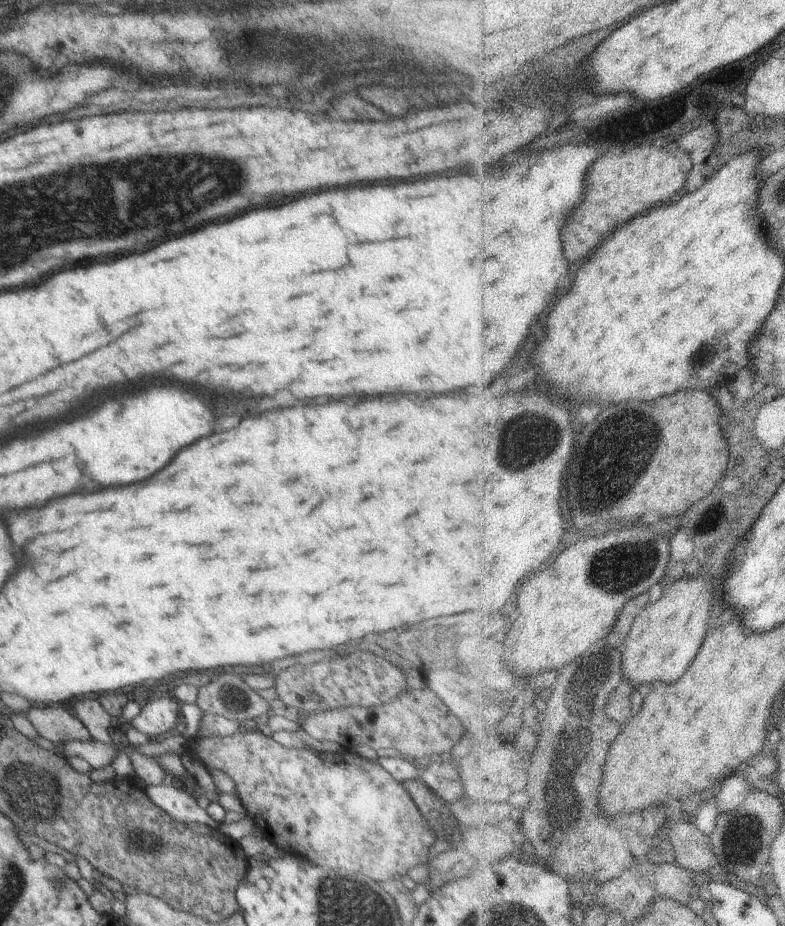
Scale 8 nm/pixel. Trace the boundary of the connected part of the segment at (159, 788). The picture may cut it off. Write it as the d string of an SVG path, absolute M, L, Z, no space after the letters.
M166 784L149 786L145 788L145 794L156 805L165 810L174 820L180 822L198 822L207 824L211 829L219 828L207 811L196 803L197 793L188 787L174 788Z

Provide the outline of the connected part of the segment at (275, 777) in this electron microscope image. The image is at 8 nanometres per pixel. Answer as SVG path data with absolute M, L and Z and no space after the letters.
M243 729L229 737L196 738L190 744L188 752L203 762L206 768L224 771L233 780L236 796L263 836L286 853L312 860L312 864L340 868L340 872L360 872L360 876L368 876L368 880L380 880L380 884L384 884L390 878L398 880L406 875L409 868L428 862L430 847L440 838L438 832L429 827L406 788L376 760L361 758L354 751L292 750L261 731Z

